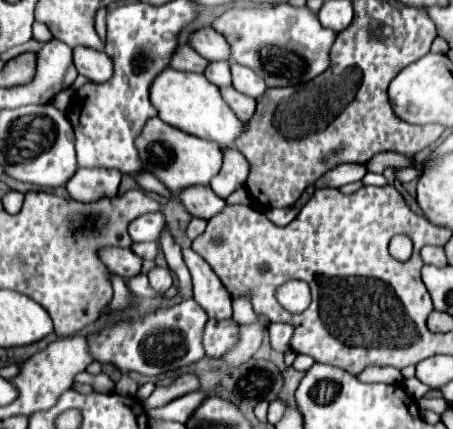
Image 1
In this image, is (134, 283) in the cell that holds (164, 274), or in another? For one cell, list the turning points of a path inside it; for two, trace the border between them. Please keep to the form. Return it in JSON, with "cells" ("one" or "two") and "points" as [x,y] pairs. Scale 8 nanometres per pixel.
{"cells":"two","points":[[147,275],[150,281],[150,286],[157,293],[163,293]]}

